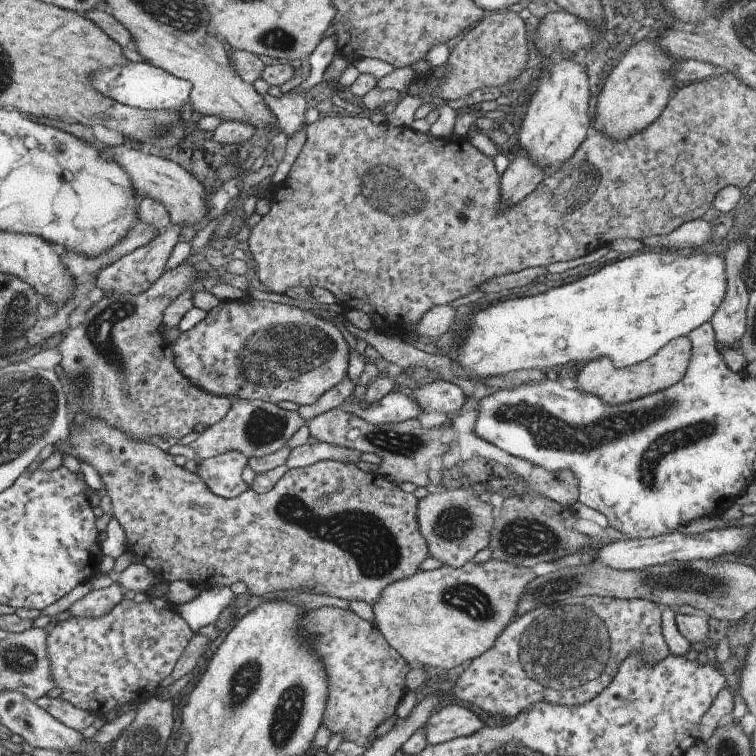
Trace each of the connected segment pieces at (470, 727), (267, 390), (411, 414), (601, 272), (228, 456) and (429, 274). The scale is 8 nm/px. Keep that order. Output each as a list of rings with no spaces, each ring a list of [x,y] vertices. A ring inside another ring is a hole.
[[[458,704],[435,710],[423,725],[428,745],[443,743],[460,736],[470,736],[482,726],[485,726],[484,722],[472,710]]]
[[[242,298],[240,300],[220,301],[218,306],[207,312],[204,320],[190,330],[180,332],[178,338],[171,343],[171,347],[174,353],[176,368],[178,368],[178,372],[184,378],[187,378],[196,388],[204,392],[213,394],[214,396],[228,396],[228,398],[232,396],[233,401],[246,399],[278,404],[282,400],[290,400],[290,402],[299,405],[312,404],[318,402],[318,398],[346,377],[348,362],[350,362],[350,347],[348,346],[348,342],[344,339],[342,332],[330,320],[315,316],[311,310],[303,310],[293,305],[270,301],[248,301]]]
[[[402,390],[389,392],[376,404],[364,404],[362,397],[357,398],[349,403],[349,407],[351,410],[348,414],[375,425],[398,424],[410,418],[418,418],[424,412],[408,395],[402,394]]]
[[[706,248],[704,251],[705,254],[696,251],[688,254],[688,251],[678,250],[642,250],[642,254],[614,261],[572,283],[530,298],[510,298],[480,309],[474,312],[474,324],[470,324],[470,330],[466,330],[450,355],[451,364],[468,370],[464,379],[476,384],[476,380],[488,380],[522,369],[551,373],[568,364],[584,366],[588,361],[601,358],[610,358],[618,370],[646,361],[670,341],[687,336],[694,328],[710,322],[722,304],[728,288],[726,260],[721,250]]]
[[[226,452],[222,456],[208,458],[198,466],[197,475],[208,490],[216,496],[232,499],[250,487],[242,479],[242,472],[249,458],[240,452]]]
[[[324,115],[309,124],[306,129],[306,141],[298,157],[294,161],[285,180],[275,188],[273,192],[270,211],[265,216],[261,216],[260,222],[251,228],[248,241],[248,251],[253,254],[257,271],[254,278],[260,280],[262,286],[266,286],[268,291],[285,294],[286,288],[292,286],[304,286],[304,288],[324,288],[331,292],[337,302],[343,308],[352,308],[366,312],[378,330],[396,335],[400,333],[400,328],[404,324],[404,332],[408,326],[418,324],[424,314],[434,306],[448,304],[456,298],[466,296],[476,288],[496,276],[512,274],[523,271],[529,267],[536,267],[536,262],[532,264],[532,250],[524,250],[524,240],[528,238],[530,230],[526,230],[526,222],[508,222],[510,230],[498,230],[498,220],[494,218],[492,210],[498,208],[498,198],[500,198],[500,174],[494,167],[494,159],[482,154],[467,139],[453,140],[442,137],[435,137],[431,133],[415,132],[407,124],[395,124],[392,120],[380,124],[372,123],[366,116],[344,115]],[[330,190],[334,190],[334,198],[328,198]]]

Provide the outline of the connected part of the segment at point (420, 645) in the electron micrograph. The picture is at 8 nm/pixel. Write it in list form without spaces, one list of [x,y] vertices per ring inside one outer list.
[[[492,559],[482,564],[468,561],[460,568],[443,565],[429,571],[418,571],[382,590],[380,598],[371,605],[375,616],[373,624],[390,644],[390,648],[411,668],[420,666],[431,672],[454,668],[465,660],[484,654],[494,646],[496,638],[514,622],[514,612],[518,610],[520,596],[536,577],[534,570],[530,568]]]

